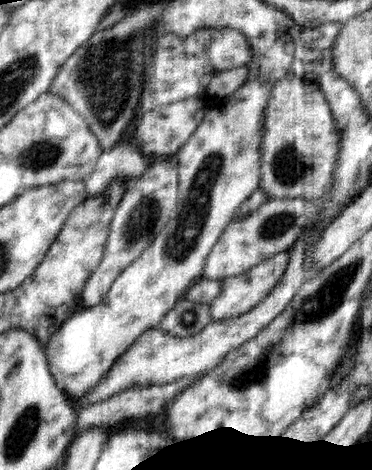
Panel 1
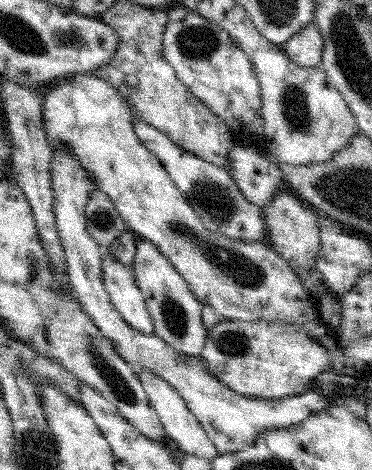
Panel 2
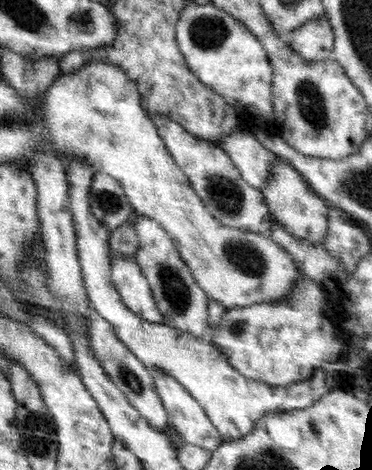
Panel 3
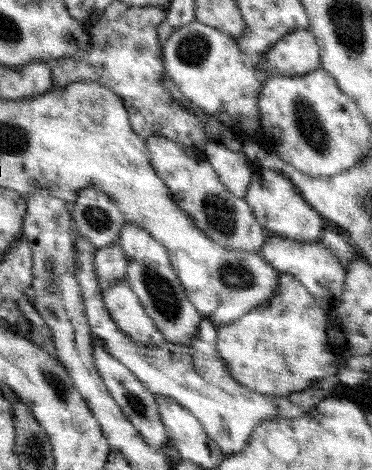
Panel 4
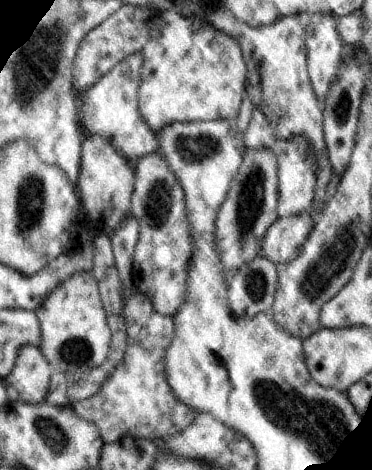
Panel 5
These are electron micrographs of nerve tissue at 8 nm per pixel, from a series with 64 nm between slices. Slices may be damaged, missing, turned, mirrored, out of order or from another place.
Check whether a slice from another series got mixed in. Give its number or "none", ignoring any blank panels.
none

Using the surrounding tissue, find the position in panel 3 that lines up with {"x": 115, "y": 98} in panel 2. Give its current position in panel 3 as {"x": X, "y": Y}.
{"x": 126, "y": 82}

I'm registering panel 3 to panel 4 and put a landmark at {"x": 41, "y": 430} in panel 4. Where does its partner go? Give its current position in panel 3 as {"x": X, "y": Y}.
{"x": 44, "y": 412}

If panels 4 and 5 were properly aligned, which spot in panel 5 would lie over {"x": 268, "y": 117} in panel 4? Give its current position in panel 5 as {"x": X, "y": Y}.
{"x": 57, "y": 252}

